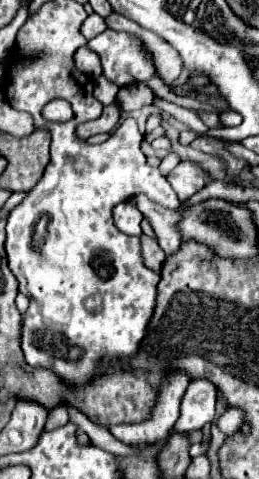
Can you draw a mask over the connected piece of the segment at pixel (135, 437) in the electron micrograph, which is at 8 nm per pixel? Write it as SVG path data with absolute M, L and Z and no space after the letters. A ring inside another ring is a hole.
M170 370L160 378L160 386L156 388L156 404L150 408L150 416L146 422L136 422L136 424L118 424L118 426L106 426L108 432L118 438L124 444L136 444L136 442L156 442L160 438L166 438L172 426L176 424L180 416L180 400L188 388L190 376L186 370Z

